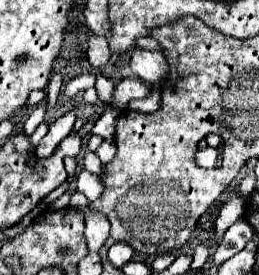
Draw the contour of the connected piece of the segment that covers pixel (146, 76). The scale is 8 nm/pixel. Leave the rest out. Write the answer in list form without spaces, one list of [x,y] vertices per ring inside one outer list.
[[[133,49],[131,55],[131,69],[133,73],[145,81],[145,83],[161,84],[165,81],[168,73],[169,63],[165,53],[161,51],[147,51],[147,49]]]

